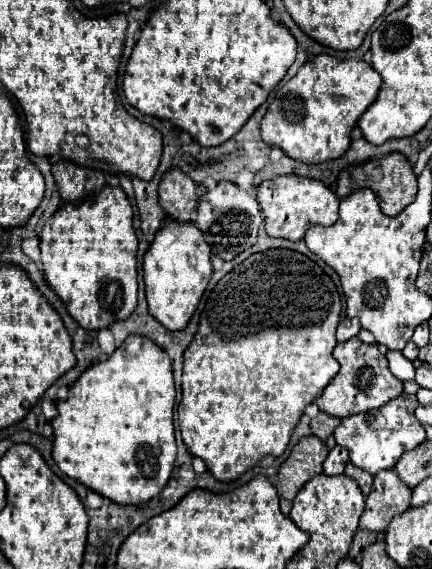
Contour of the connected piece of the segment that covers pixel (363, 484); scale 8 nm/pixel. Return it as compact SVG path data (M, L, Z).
M347 464L347 466L345 466L345 476L353 478L353 480L359 484L359 488L361 488L361 492L363 492L365 496L369 494L369 490L371 490L371 486L373 486L373 476L371 476L371 474L355 468L353 464Z

